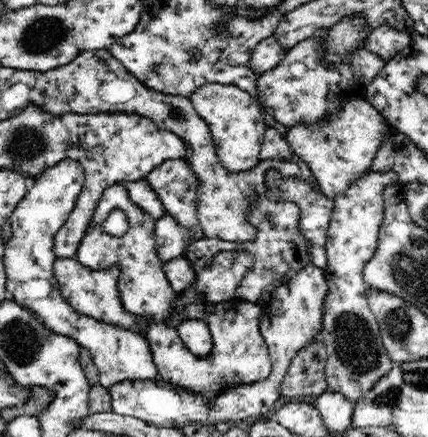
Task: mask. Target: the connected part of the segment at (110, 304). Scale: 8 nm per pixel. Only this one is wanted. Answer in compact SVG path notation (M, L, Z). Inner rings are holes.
M56 258L53 263L54 281L58 283L67 302L81 315L94 318L102 323L120 324L132 331L142 333L144 317L133 317L123 309L118 293L119 268L112 265L102 270L94 271L74 258Z

